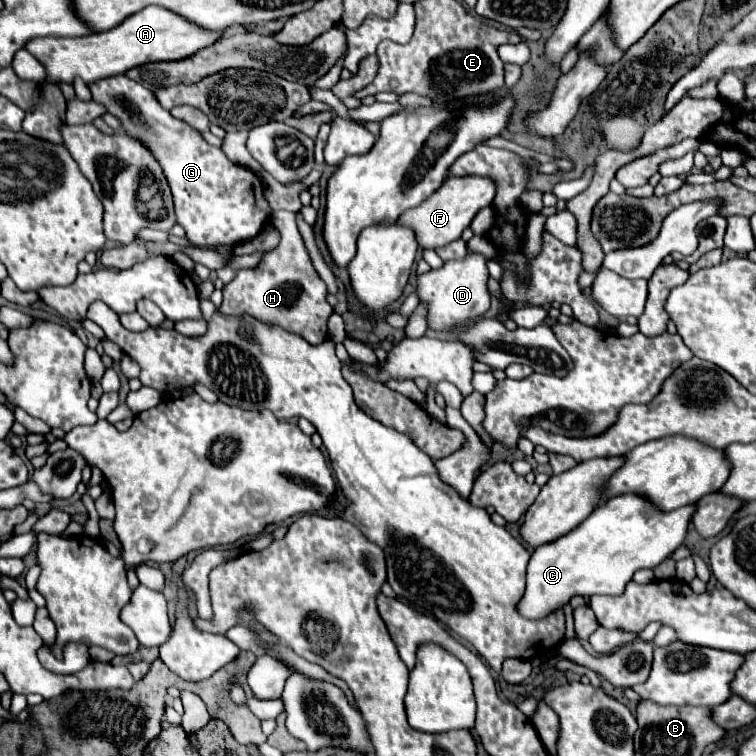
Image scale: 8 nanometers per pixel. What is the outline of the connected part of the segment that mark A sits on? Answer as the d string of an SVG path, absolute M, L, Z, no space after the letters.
M151 5L139 13L135 13L133 17L127 17L127 21L123 21L121 25L117 25L111 31L103 31L103 33L95 33L95 35L87 35L87 37L47 37L47 39L35 39L29 41L25 45L25 49L37 57L45 69L47 69L47 83L57 83L57 79L61 79L63 83L73 83L73 77L81 77L85 83L93 83L105 77L113 77L113 75L121 75L127 69L135 67L135 65L143 65L143 63L151 63L151 61L179 61L183 57L191 57L191 53L197 53L203 47L211 47L213 41L219 41L219 37L223 37L225 31L209 31L203 29L199 25L195 25L193 21L187 21L185 17L179 17L177 13L171 13L169 9Z

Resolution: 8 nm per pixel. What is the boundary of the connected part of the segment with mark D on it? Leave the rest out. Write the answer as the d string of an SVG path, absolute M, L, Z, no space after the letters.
M469 251L459 261L445 261L441 269L431 269L417 279L419 299L429 307L429 327L435 331L455 331L457 327L481 317L489 309L489 289L487 289L487 257Z

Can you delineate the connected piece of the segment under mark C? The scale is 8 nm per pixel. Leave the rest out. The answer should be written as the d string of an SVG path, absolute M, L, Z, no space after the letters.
M639 495L607 499L573 531L535 549L527 565L527 591L519 613L541 619L569 603L573 595L621 595L635 571L657 567L683 545L693 513L695 503L665 513Z

